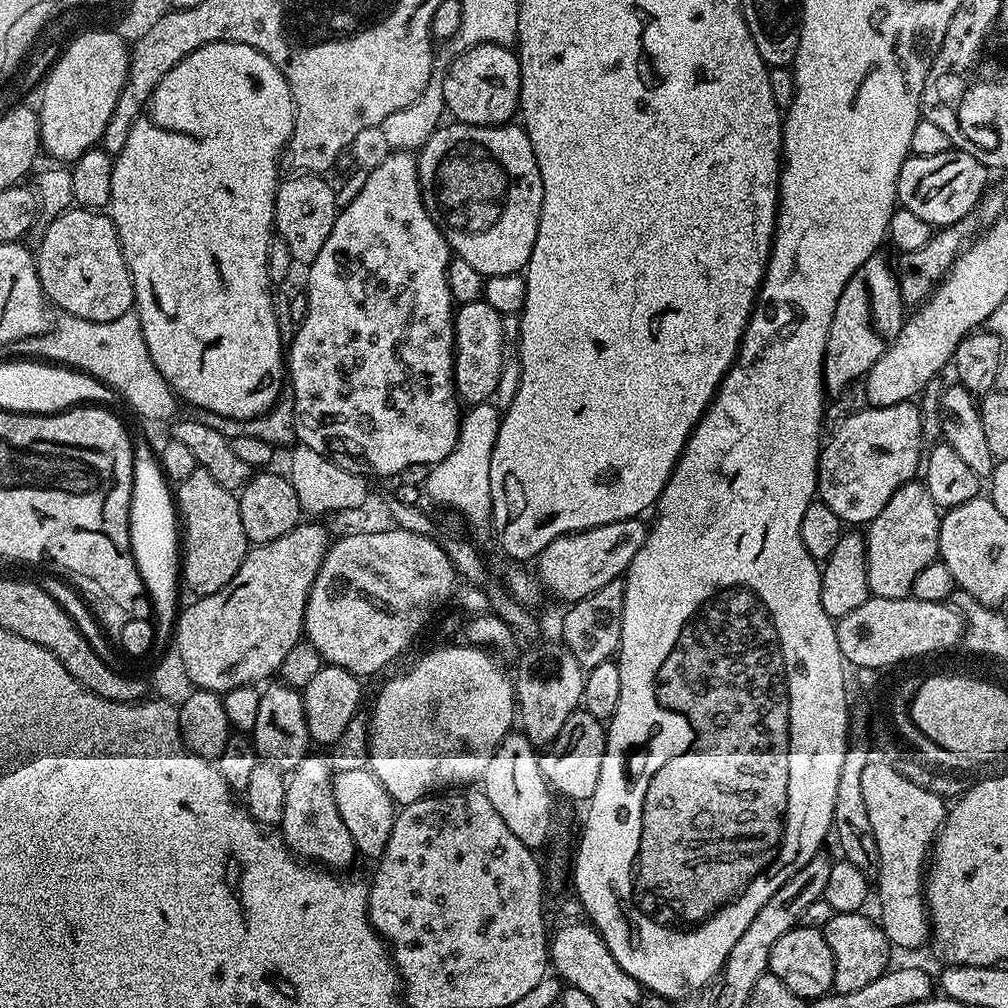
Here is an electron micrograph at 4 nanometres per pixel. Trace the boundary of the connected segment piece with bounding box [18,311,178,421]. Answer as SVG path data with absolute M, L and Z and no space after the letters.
M135 311L122 314L122 318L114 318L114 322L105 324L67 314L57 317L54 327L43 336L32 336L29 340L20 341L18 348L25 352L25 357L43 358L88 373L106 387L112 388L119 399L124 404L128 403L144 420L171 421L177 415L178 397L166 378L158 374L158 366L154 366L154 358L150 358L150 350L146 350L146 338Z

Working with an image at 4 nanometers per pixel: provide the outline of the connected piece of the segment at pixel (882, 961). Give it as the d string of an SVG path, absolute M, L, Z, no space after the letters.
M838 912L832 915L822 929L826 938L826 946L830 946L830 954L834 954L835 991L850 994L854 990L862 990L862 986L870 986L874 978L878 978L890 967L888 952L890 945L884 937L884 929L879 927L875 919L859 912Z

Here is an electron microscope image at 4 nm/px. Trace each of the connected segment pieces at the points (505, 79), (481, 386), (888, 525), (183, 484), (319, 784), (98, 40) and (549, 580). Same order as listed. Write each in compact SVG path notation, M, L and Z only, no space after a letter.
M475 44L473 48L463 49L459 54L452 60L452 65L449 66L448 72L443 73L444 78L444 107L446 109L447 115L453 116L453 121L459 122L464 126L471 126L474 128L494 128L497 126L504 126L509 123L508 120L513 115L517 115L518 109L520 107L520 57L511 47L505 46L503 44Z
M478 299L466 302L455 309L456 350L453 352L456 394L465 405L491 401L498 390L498 378L502 378L502 350L504 349L504 317L494 306Z
M909 482L903 484L878 510L876 517L866 525L866 578L868 579L868 590L872 596L882 598L905 599L911 593L914 578L926 570L940 555L940 518L942 512L937 508L934 498L930 498L928 489L920 482Z
M197 466L190 478L179 481L174 492L174 503L182 517L182 580L197 597L209 596L242 566L244 556L250 547L246 530L242 530L242 514L237 493L226 490L219 482L214 482L206 470Z
M309 754L295 763L296 768L286 780L286 806L282 806L282 822L278 825L284 845L299 859L315 862L329 870L344 870L358 853L350 830L342 823L338 805L334 802L332 777L334 767L324 756Z
M111 30L80 32L66 54L58 56L42 81L44 93L38 103L40 143L56 162L75 162L86 150L104 139L106 122L118 106L118 98L128 77L130 48Z
M632 517L556 537L536 557L537 579L547 593L549 591L556 597L566 600L568 604L588 597L594 590L619 579L627 571L634 554L648 536L649 525L643 524L642 521L643 519Z

